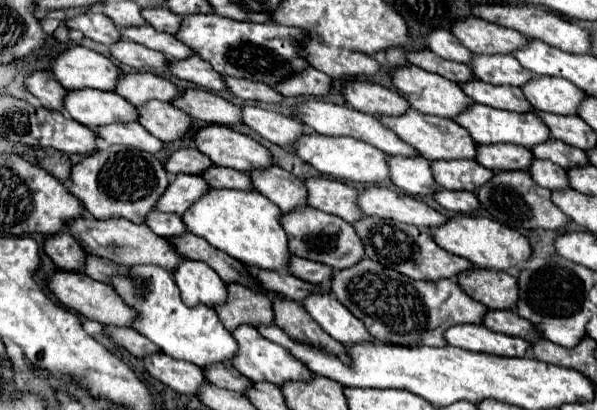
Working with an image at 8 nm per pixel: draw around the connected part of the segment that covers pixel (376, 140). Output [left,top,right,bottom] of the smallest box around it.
[292,100,418,156]

